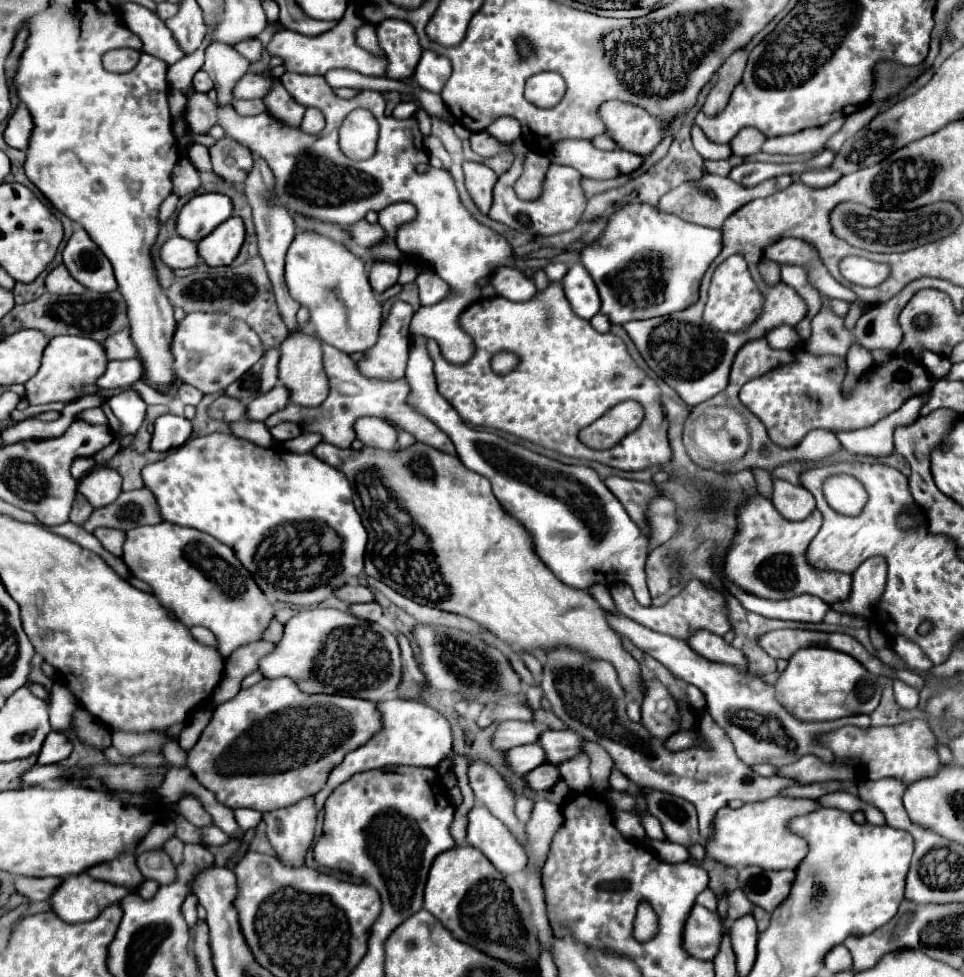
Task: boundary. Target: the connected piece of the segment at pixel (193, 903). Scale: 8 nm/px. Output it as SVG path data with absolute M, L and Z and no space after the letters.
M189 894L183 902L183 916L185 916L189 928L193 928L197 922L197 898L193 894Z

